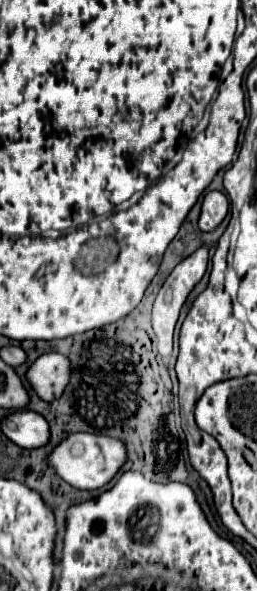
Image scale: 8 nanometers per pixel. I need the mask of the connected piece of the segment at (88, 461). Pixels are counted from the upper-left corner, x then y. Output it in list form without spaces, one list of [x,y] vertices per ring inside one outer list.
[[[71,433],[61,441],[47,457],[47,463],[55,469],[55,473],[67,481],[69,485],[77,489],[99,489],[107,485],[113,475],[119,471],[119,467],[125,463],[125,445],[121,441],[105,437],[105,435],[93,435],[93,433]]]

